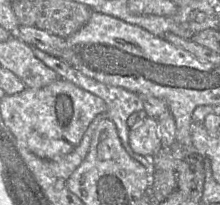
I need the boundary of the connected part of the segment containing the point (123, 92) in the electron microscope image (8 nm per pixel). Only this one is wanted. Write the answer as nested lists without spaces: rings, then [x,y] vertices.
[[[36,47],[31,48],[35,56],[46,66],[54,70],[60,78],[72,82],[76,86],[105,101],[107,106],[105,112],[106,117],[115,123],[119,138],[125,150],[133,151],[129,145],[130,128],[127,125],[127,119],[134,112],[144,109],[143,102],[138,94],[122,87],[101,83],[84,75],[61,58],[51,56]]]

